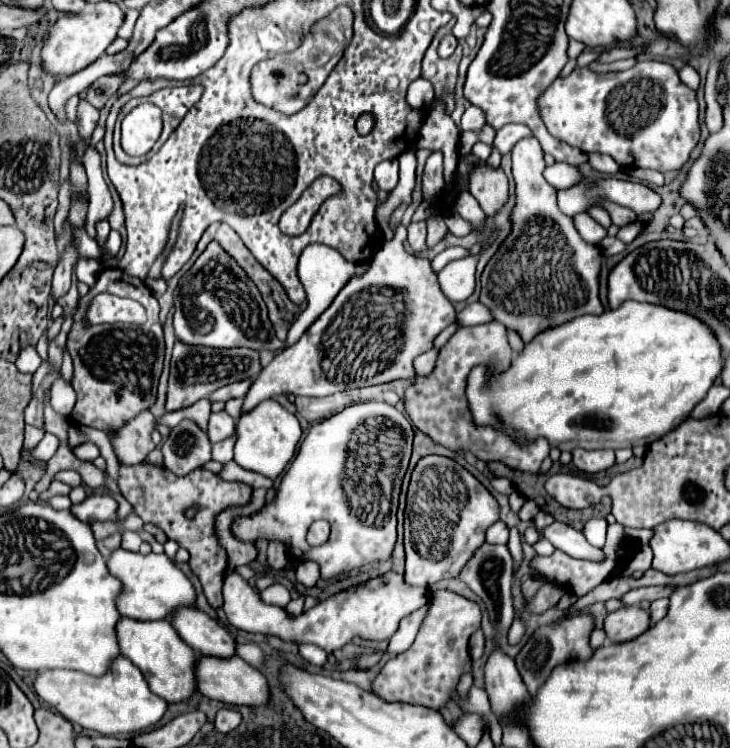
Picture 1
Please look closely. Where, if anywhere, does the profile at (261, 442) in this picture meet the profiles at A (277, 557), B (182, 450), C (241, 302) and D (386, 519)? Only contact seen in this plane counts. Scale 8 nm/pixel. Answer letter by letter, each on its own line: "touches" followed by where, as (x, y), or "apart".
A: apart
B: apart
C: apart
D: touches (288, 464)

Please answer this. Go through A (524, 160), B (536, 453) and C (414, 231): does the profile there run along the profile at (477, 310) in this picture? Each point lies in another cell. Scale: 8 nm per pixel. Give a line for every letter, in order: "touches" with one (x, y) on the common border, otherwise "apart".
A: touches (488, 308)
B: touches (481, 323)
C: apart

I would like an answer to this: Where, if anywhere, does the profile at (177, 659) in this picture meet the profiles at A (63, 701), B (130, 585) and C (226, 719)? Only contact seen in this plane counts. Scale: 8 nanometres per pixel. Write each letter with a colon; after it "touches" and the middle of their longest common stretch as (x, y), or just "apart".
A: touches (145, 678)
B: touches (145, 621)
C: apart

